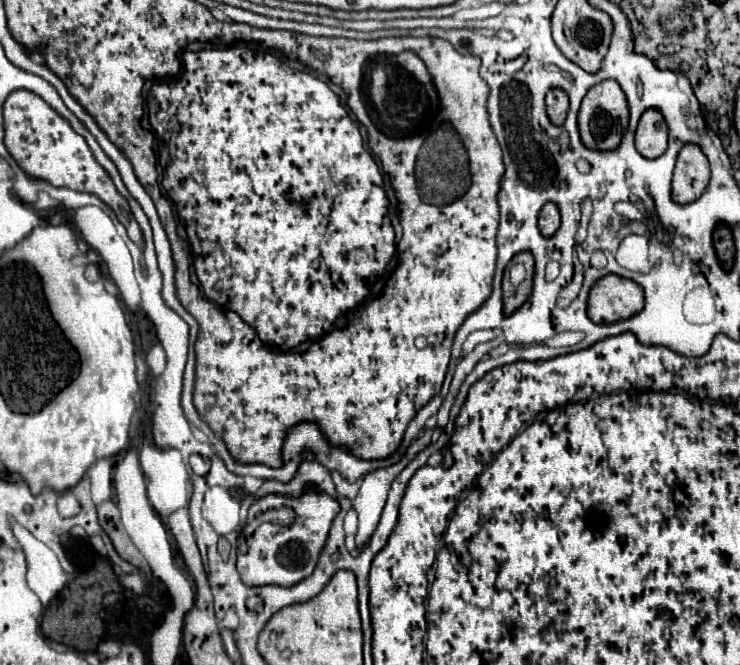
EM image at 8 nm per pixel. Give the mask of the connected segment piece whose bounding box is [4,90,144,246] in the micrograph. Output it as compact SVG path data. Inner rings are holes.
M28 90L12 92L4 102L4 144L10 156L18 162L18 166L32 174L32 178L44 178L52 182L52 186L66 186L70 190L80 190L88 194L96 194L106 206L110 206L116 218L124 224L130 240L136 246L144 246L142 232L132 218L128 202L118 194L106 170L96 162L94 154L90 152L86 140L78 136L72 126L52 110L40 96Z

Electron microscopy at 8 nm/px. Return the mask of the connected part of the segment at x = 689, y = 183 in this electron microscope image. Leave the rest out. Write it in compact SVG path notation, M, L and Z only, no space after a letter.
M686 144L676 160L672 200L676 204L690 204L706 190L710 180L708 158L696 144Z

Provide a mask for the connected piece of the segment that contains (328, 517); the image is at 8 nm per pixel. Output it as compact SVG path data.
M306 490L300 498L286 498L286 496L264 496L256 500L248 510L248 520L254 520L256 516L264 514L272 508L292 508L296 512L296 522L290 528L278 528L270 522L262 522L254 534L246 540L246 552L238 554L238 572L242 576L242 582L246 586L294 586L300 580L308 578L318 562L318 556L324 548L324 542L330 532L330 524L340 512L340 506L336 498L330 498L326 494Z

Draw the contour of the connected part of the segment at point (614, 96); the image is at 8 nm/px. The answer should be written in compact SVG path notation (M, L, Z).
M602 80L594 88L590 88L578 112L578 130L584 146L598 152L616 150L622 142L626 126L628 126L628 102L620 84L616 80Z

